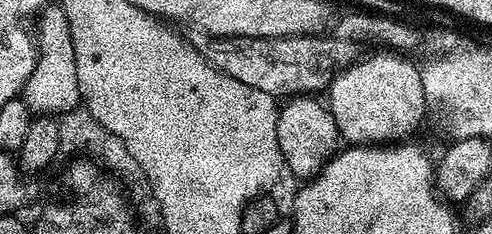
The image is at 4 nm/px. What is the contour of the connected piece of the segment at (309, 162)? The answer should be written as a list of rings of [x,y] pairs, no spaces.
[[[293,96],[279,107],[276,115],[278,124],[278,148],[284,157],[287,173],[299,180],[311,180],[321,174],[324,165],[336,157],[342,146],[340,129],[331,110],[316,96]]]

